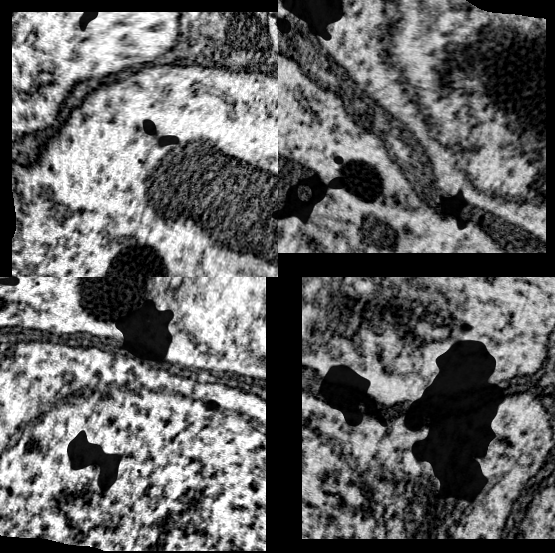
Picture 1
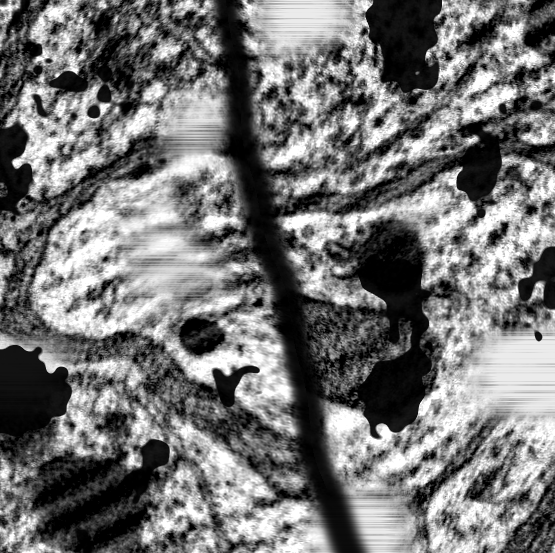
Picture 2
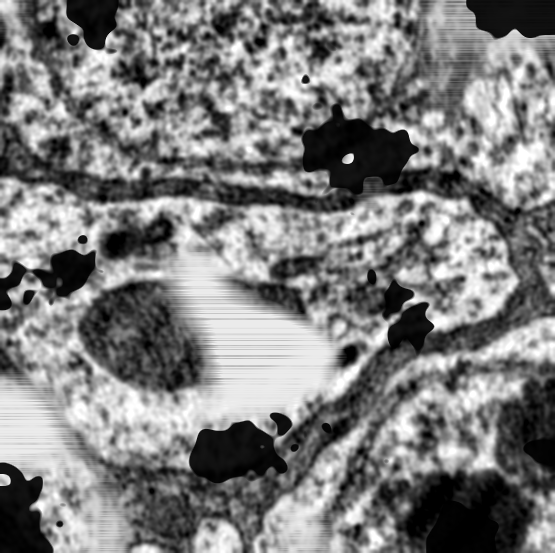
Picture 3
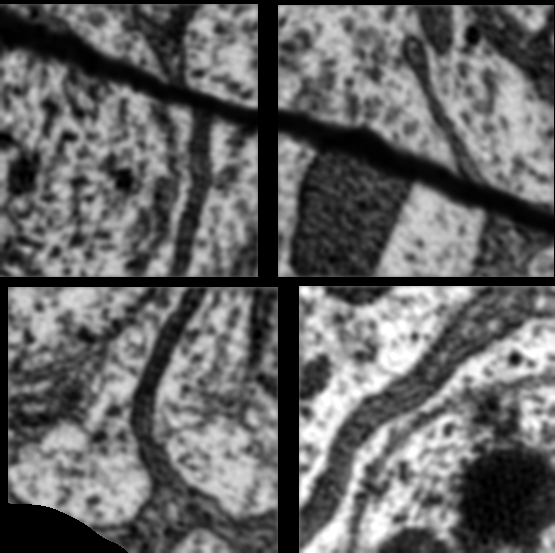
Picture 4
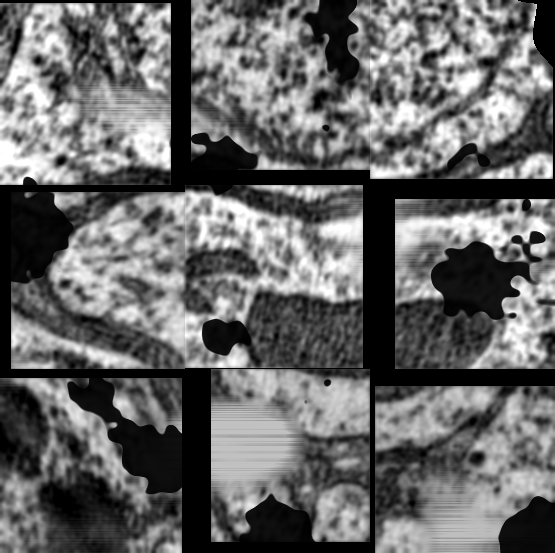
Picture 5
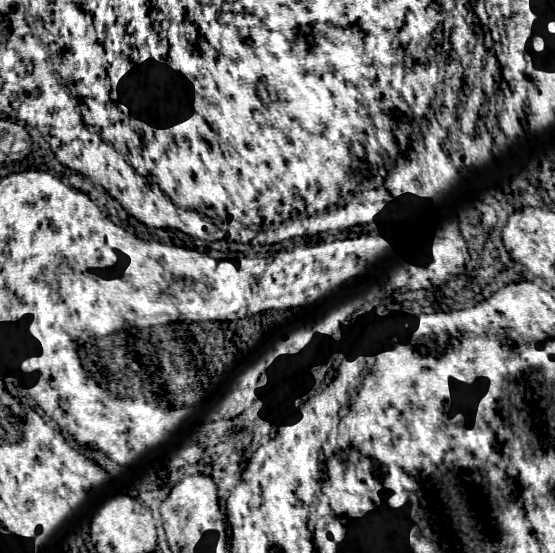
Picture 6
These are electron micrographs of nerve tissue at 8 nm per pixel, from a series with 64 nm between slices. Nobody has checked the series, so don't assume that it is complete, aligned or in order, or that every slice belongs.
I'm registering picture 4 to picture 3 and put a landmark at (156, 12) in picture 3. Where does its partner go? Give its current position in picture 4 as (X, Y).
(32, 63)

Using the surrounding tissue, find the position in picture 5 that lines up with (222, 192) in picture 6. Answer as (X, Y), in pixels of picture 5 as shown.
(352, 127)

